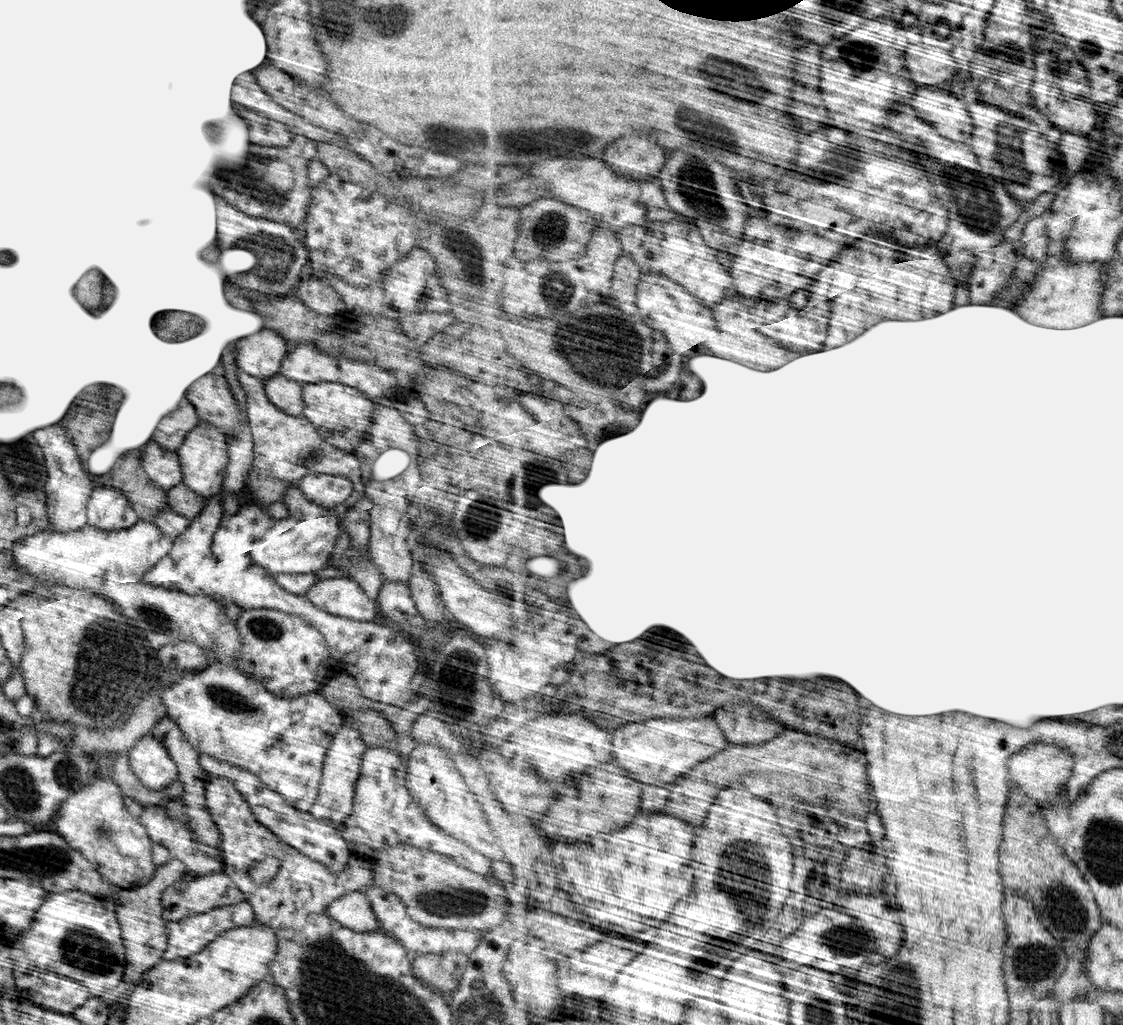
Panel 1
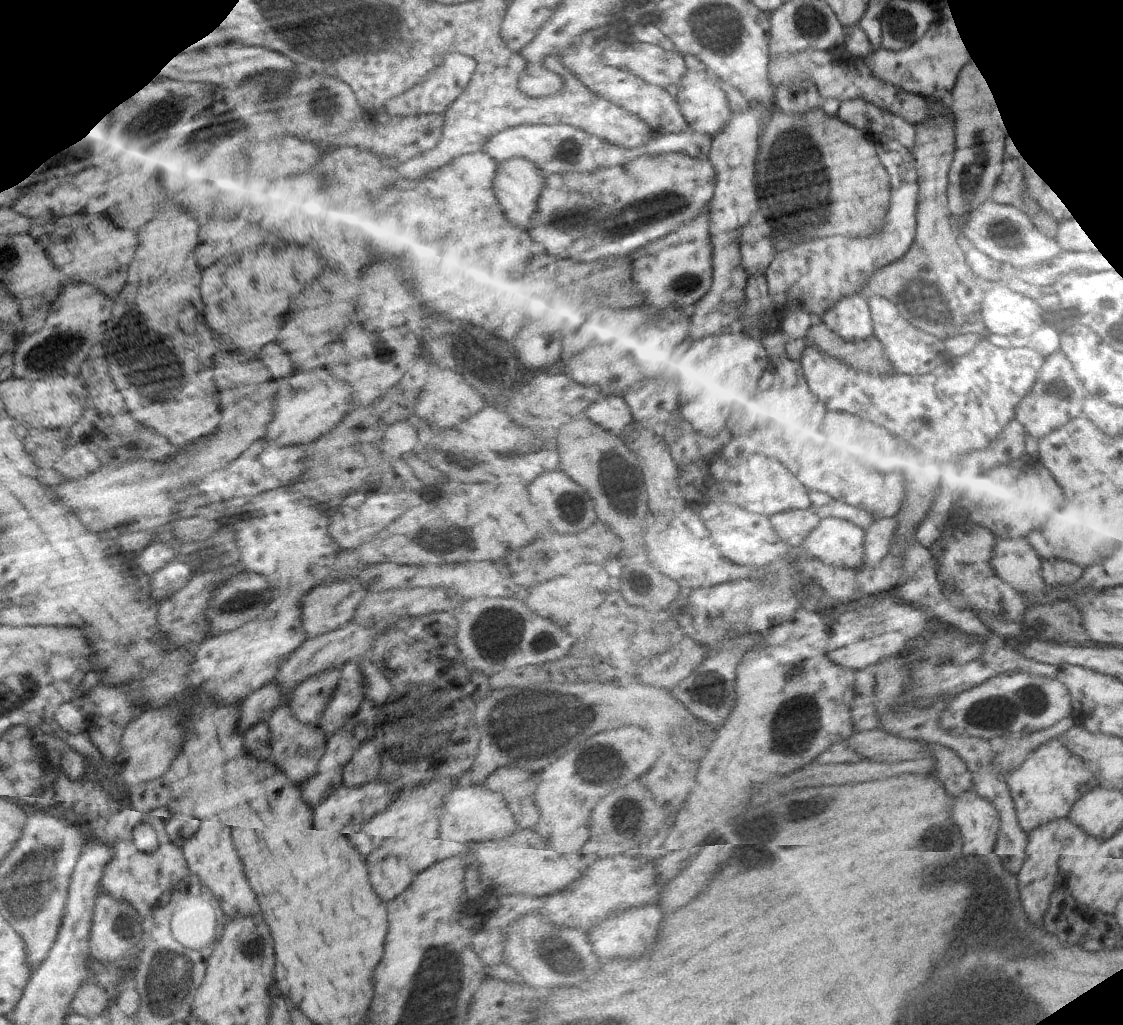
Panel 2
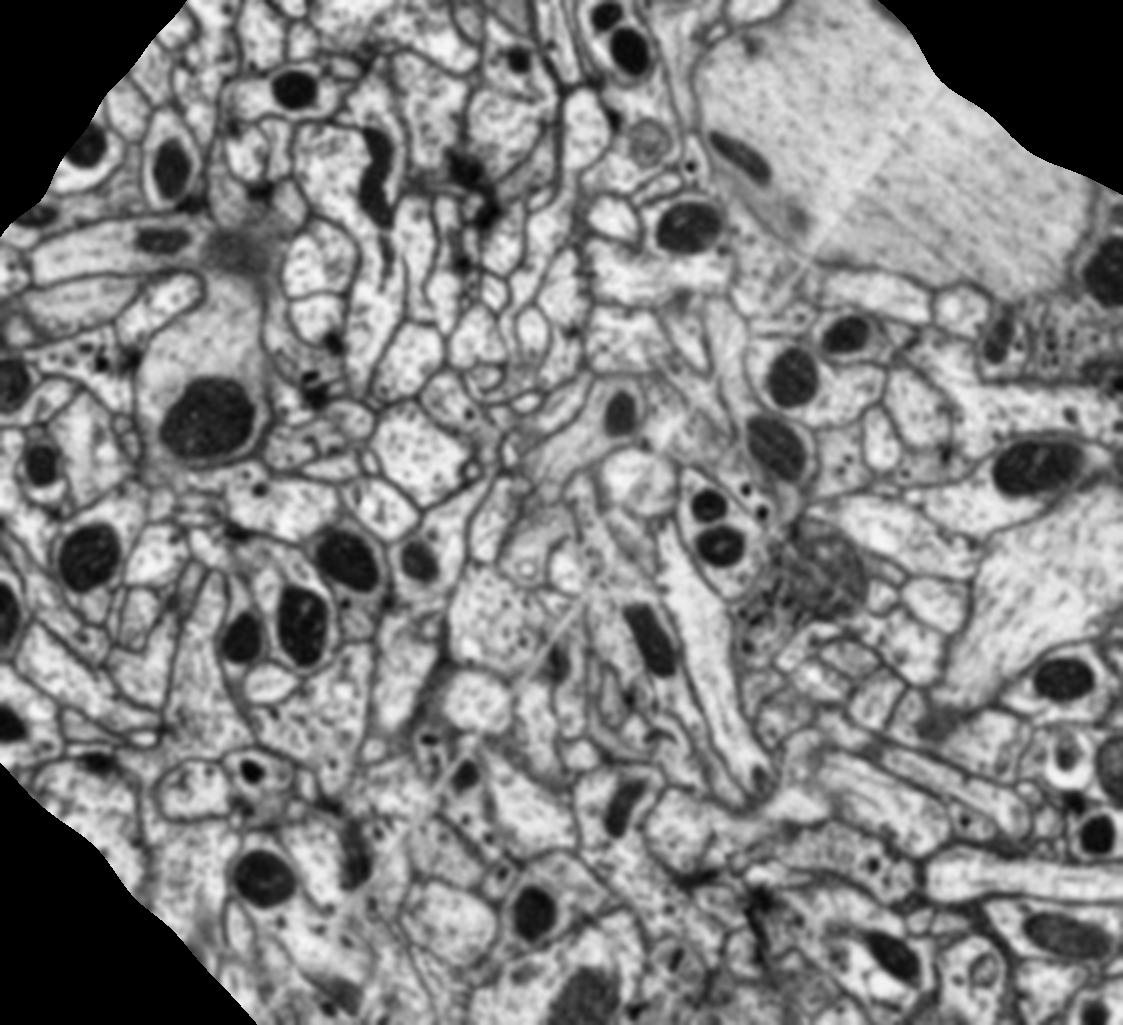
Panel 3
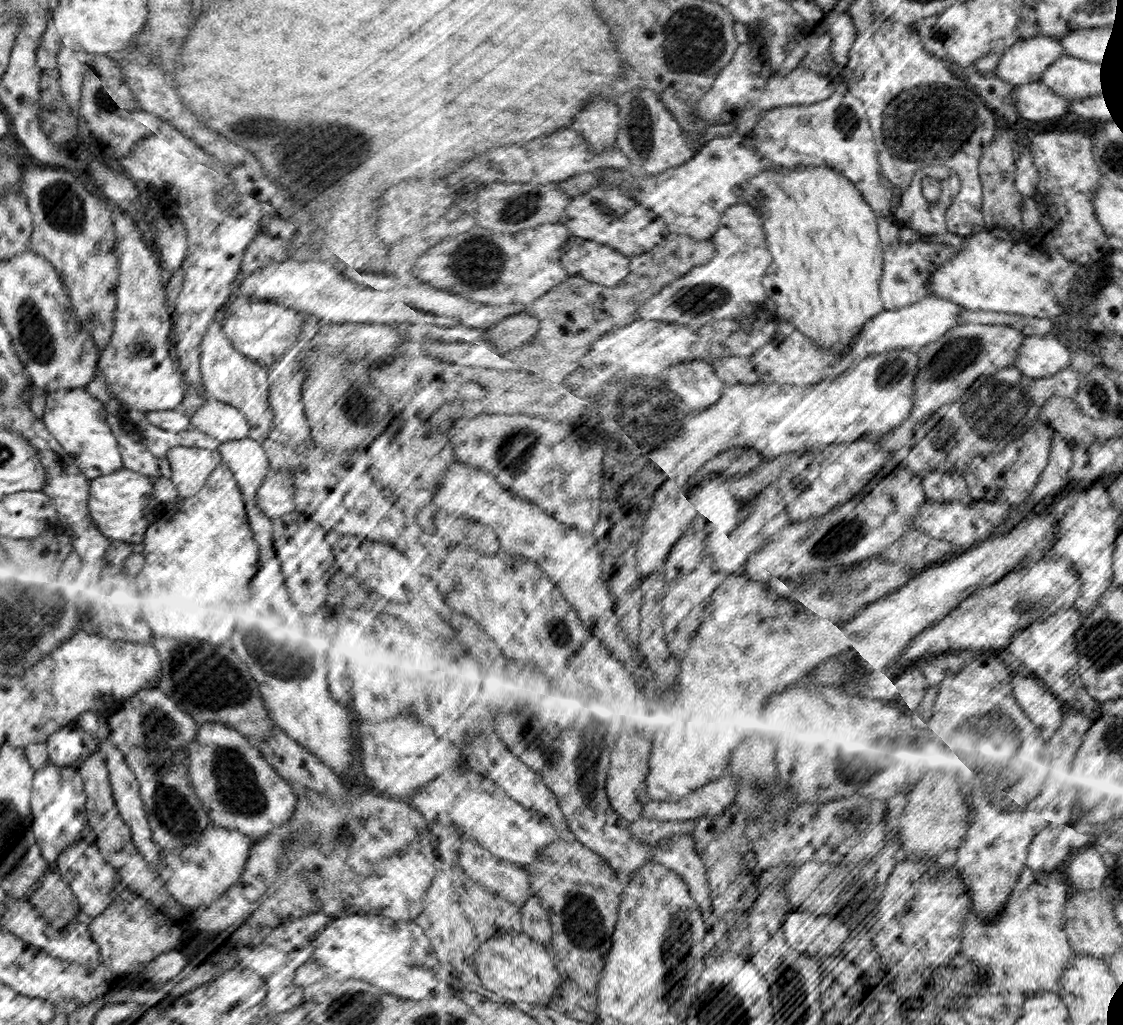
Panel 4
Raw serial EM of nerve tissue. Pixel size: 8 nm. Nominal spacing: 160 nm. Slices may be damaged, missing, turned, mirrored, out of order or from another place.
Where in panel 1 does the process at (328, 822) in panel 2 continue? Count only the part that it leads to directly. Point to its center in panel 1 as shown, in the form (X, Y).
(692, 328)

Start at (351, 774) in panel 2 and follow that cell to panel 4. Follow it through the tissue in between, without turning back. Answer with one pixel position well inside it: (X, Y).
(695, 379)

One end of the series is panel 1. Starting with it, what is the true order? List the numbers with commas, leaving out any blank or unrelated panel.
1, 2, 3, 4

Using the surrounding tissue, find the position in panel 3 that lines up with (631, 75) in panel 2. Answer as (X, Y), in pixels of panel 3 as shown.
(154, 623)

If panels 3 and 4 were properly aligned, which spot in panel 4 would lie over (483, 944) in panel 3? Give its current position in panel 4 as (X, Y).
(562, 965)

